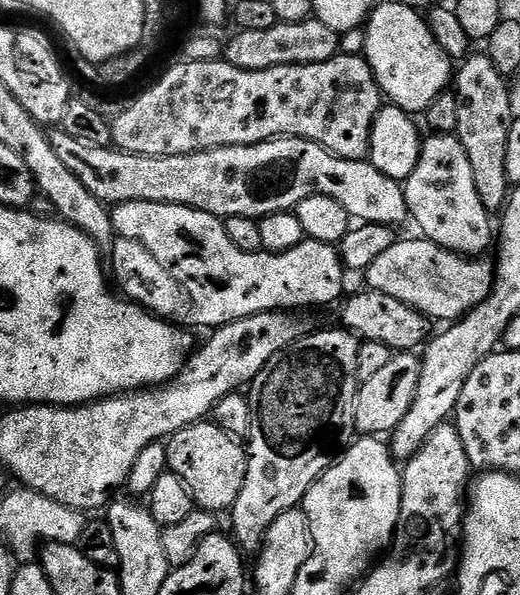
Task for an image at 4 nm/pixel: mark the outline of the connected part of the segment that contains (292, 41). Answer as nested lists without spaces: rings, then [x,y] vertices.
[[[317,19],[300,23],[277,24],[268,31],[238,31],[235,37],[225,42],[224,59],[248,71],[264,71],[281,65],[311,65],[324,63],[339,56],[340,34],[332,27],[324,27]]]

